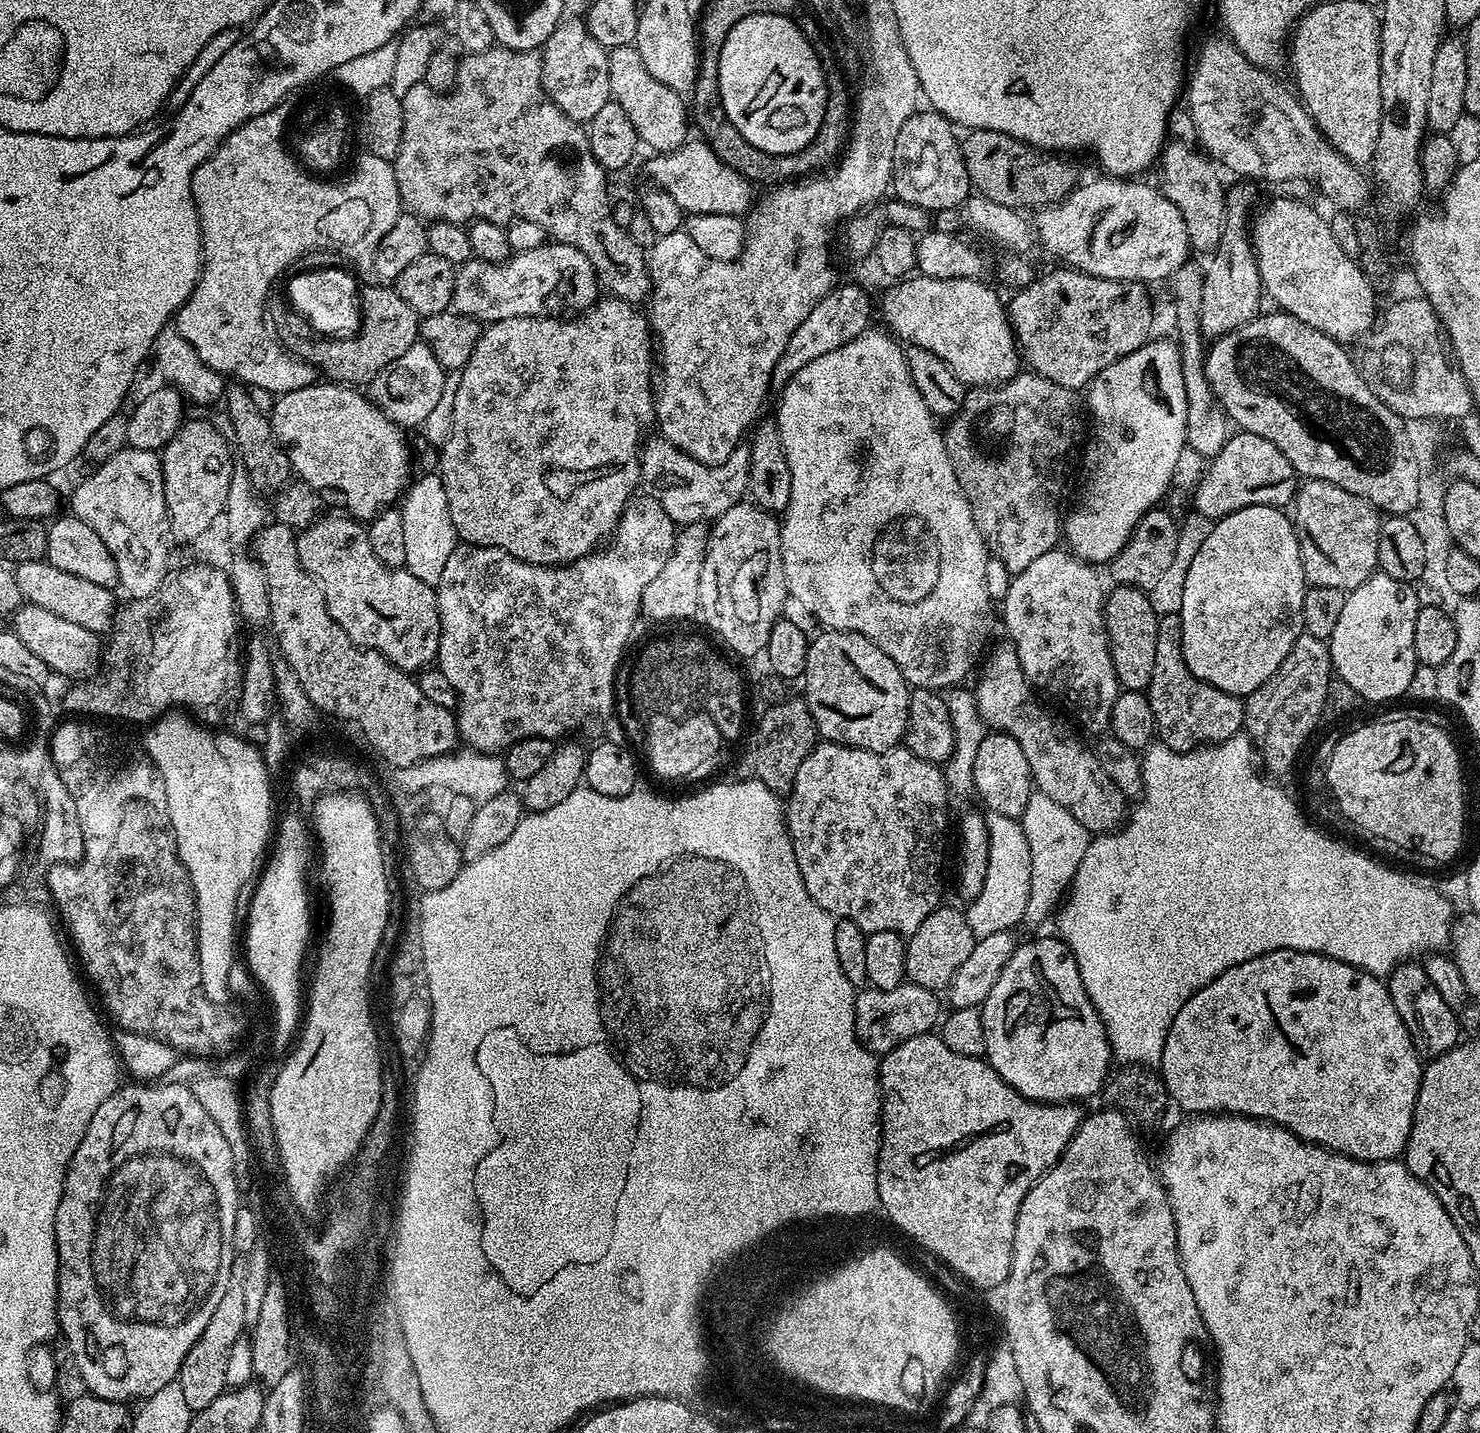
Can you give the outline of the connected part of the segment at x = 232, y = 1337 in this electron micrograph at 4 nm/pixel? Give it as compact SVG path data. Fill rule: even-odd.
M233 1259L230 1286L226 1286L222 1302L218 1302L210 1322L206 1322L206 1330L202 1330L198 1342L190 1346L190 1354L186 1354L180 1367L178 1383L182 1386L186 1406L190 1406L194 1414L210 1406L210 1402L214 1402L214 1398L218 1398L226 1390L226 1361L230 1359L230 1349L234 1342L238 1342L245 1335L245 1294L242 1291L244 1265L243 1259Z

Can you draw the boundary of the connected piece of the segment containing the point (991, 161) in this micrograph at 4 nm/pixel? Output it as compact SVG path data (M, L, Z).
M974 128L965 136L960 140L960 149L973 189L1002 206L1017 210L1046 208L1067 198L1081 183L1079 170L1063 155L1031 148L998 130Z

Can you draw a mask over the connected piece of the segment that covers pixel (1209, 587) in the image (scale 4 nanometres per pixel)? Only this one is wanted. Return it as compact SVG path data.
M1246 506L1234 514L1223 516L1209 528L1212 529L1197 546L1196 553L1193 554L1192 561L1184 572L1184 585L1180 588L1178 611L1182 622L1182 654L1186 666L1190 666L1190 670L1199 680L1210 686L1218 686L1218 690L1226 690L1235 696L1247 698L1254 690L1258 690L1258 686L1262 686L1262 682L1266 682L1266 678L1270 678L1270 674L1274 674L1274 670L1278 670L1278 666L1282 666L1286 654L1290 654L1290 646L1294 646L1294 642L1302 635L1302 598L1306 591L1306 581L1303 574L1303 558L1300 557L1299 538L1289 513L1270 506Z

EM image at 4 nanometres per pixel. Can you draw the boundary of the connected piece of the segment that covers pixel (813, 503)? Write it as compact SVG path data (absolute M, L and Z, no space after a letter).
M866 331L858 338L846 342L846 346L838 346L838 350L830 350L830 354L814 358L814 362L806 362L806 366L802 366L802 370L798 370L798 374L794 374L779 393L780 405L776 408L774 419L782 438L782 450L786 450L786 462L790 462L790 502L782 513L780 526L782 564L788 583L788 595L822 622L825 629L857 632L870 638L870 642L874 642L878 650L886 653L894 666L898 666L912 688L952 690L965 683L964 679L971 674L972 667L974 672L985 651L984 643L992 632L994 604L986 594L986 562L990 553L974 522L970 502L966 502L966 494L962 494L962 486L958 486L950 454L944 445L941 425L936 425L939 424L937 417L933 416L930 406L922 402L918 386L914 386L901 341L887 331L879 331Z

